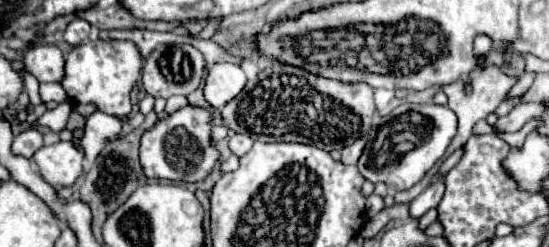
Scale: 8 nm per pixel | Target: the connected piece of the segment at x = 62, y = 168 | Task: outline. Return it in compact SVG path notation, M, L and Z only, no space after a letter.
M55 142L41 146L33 160L45 182L53 186L73 186L83 174L83 150L73 142Z

